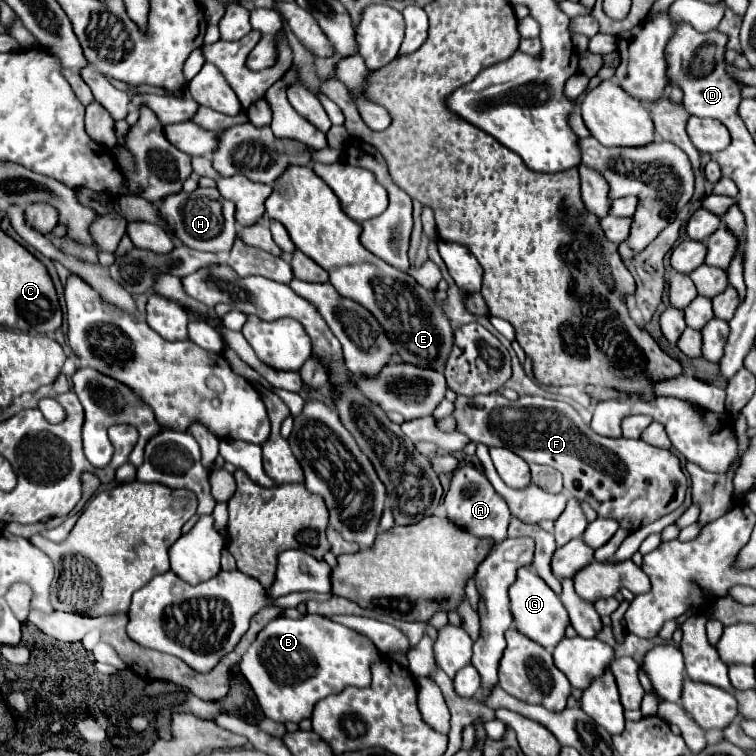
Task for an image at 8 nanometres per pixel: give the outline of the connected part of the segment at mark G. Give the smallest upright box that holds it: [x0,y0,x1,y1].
[510,567,570,651]

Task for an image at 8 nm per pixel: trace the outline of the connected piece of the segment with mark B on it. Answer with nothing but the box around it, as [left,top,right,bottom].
[240,615,378,723]

